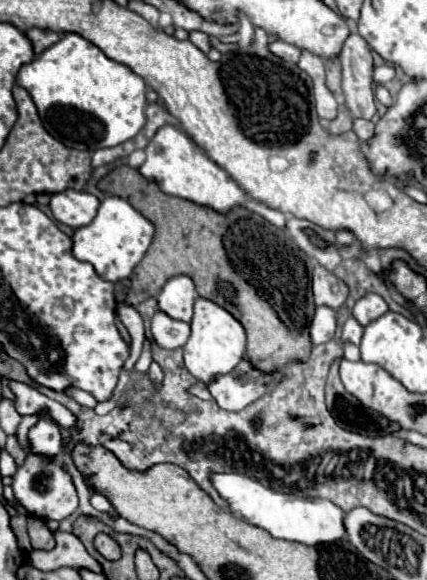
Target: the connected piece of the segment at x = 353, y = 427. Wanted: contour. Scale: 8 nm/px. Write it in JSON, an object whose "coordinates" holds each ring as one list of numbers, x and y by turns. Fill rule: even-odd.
{"coordinates":[[335,359,327,377,327,409,347,427,349,431,359,431,363,435,387,435,391,431,397,431,395,423,387,423,381,415,375,415,373,411,365,411,365,407,345,391,341,379,339,379,339,363,341,359]]}

